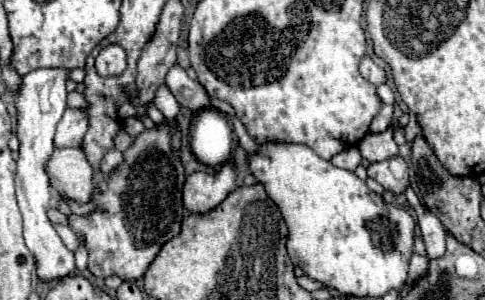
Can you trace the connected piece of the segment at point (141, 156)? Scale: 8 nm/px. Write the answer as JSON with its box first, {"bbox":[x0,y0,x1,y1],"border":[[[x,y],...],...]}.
{"bbox":[70,125,186,281],"border":[[[168,125],[148,129],[134,139],[134,145],[124,151],[124,165],[110,173],[108,189],[94,193],[98,211],[88,215],[70,215],[70,229],[78,239],[86,241],[90,259],[88,269],[94,277],[118,275],[124,281],[144,275],[160,247],[180,233],[184,217],[182,187],[186,171],[178,155],[170,147]]]}

